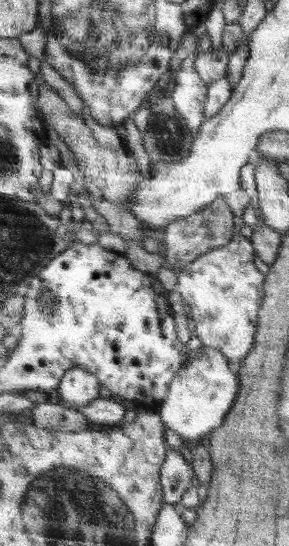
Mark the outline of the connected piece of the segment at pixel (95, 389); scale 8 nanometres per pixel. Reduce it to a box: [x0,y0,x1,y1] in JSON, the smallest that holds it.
[58,368,102,408]

